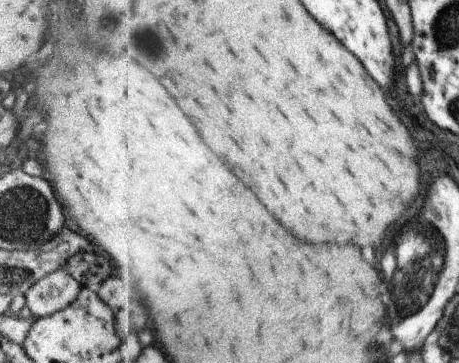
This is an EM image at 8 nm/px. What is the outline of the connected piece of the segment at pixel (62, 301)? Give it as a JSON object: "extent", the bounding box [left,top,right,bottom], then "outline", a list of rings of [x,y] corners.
{"extent":[25,267,80,319],"outline":[[[64,267],[41,276],[25,293],[25,306],[35,319],[67,307],[79,293],[80,285]]]}

